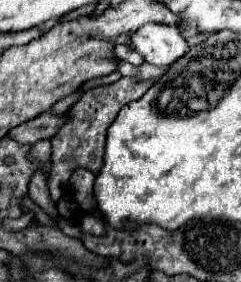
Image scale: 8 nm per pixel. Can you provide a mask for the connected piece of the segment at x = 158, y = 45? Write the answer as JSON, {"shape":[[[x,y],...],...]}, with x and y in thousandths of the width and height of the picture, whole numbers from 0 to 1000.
{"shape":[[[606,85],[548,121],[548,170],[647,234],[705,234],[772,191],[780,149],[739,92]]]}

